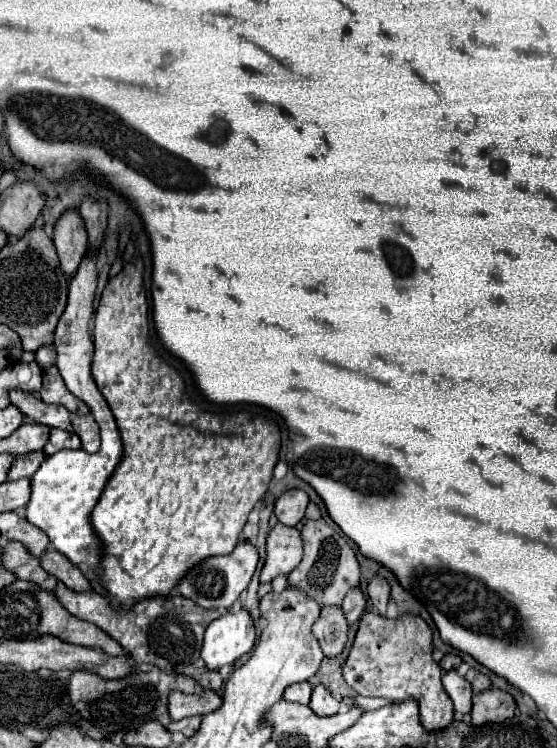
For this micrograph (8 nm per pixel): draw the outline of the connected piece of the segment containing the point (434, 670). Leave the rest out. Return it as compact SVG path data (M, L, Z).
M374 612L362 616L354 646L344 664L344 680L360 696L380 696L394 704L414 698L420 706L420 720L426 732L438 732L454 720L452 704L440 678L442 668L432 660L432 630L422 618L404 616L388 620Z

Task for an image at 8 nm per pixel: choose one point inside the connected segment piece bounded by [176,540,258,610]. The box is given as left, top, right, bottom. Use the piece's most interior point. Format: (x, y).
(216, 583)

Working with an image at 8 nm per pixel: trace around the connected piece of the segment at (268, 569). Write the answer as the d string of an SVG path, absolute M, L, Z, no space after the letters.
M276 524L266 540L266 562L260 572L260 582L272 582L280 574L290 574L302 560L302 538L296 528Z

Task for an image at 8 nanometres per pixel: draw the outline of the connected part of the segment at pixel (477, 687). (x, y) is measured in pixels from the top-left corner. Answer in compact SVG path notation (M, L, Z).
M470 668L470 670L468 670L468 674L466 674L466 680L472 684L472 690L474 690L474 694L478 694L478 692L484 692L484 690L488 690L488 688L490 688L490 680L488 680L488 676L480 674L480 672L478 672L478 670L474 670L474 668Z

